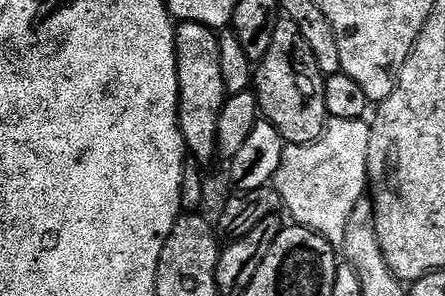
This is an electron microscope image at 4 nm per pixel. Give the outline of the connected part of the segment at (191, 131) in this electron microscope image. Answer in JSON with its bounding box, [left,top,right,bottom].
[175,22,229,164]

